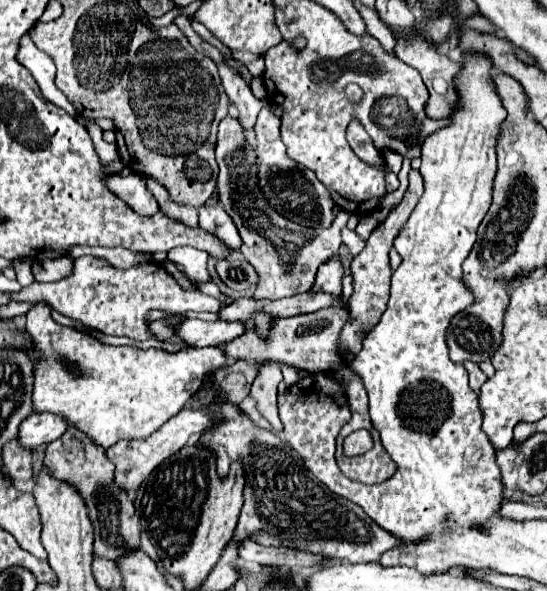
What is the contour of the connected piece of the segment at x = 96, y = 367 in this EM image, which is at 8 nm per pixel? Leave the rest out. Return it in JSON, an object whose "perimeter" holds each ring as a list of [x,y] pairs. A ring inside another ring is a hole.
{"perimeter":[[[38,302],[28,314],[26,314],[26,330],[36,342],[36,356],[38,360],[36,372],[34,372],[34,408],[36,412],[54,412],[60,416],[66,416],[76,428],[80,428],[84,434],[88,434],[96,444],[110,448],[118,440],[140,440],[148,438],[152,432],[156,432],[168,418],[176,416],[182,406],[196,394],[196,390],[202,386],[206,374],[216,372],[218,368],[224,368],[228,364],[226,354],[220,348],[184,348],[176,354],[168,354],[162,350],[140,350],[140,348],[128,348],[128,346],[106,346],[94,340],[88,334],[82,334],[74,328],[60,326],[52,320],[50,308],[42,302]],[[66,364],[78,364],[82,376],[74,376],[68,372]]]}

